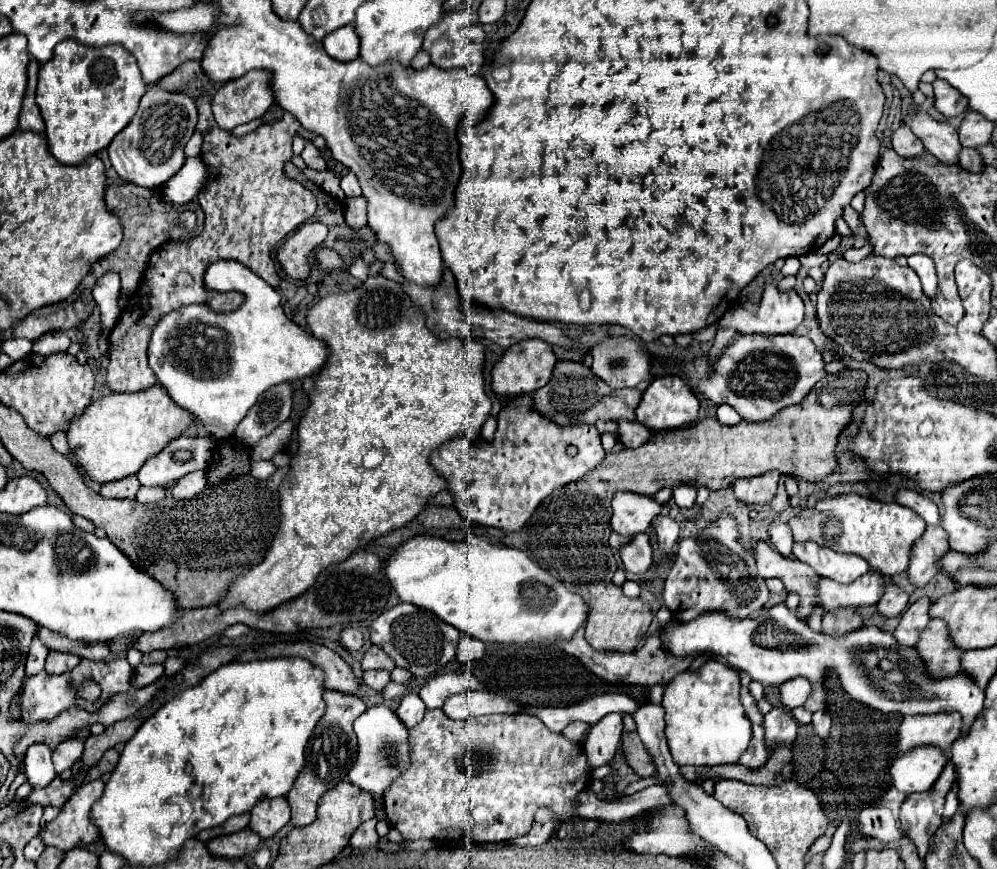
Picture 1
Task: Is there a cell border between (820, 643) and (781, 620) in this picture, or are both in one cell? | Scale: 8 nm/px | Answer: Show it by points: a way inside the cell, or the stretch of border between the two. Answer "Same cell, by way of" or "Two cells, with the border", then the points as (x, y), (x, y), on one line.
Same cell, by way of (802, 628)

